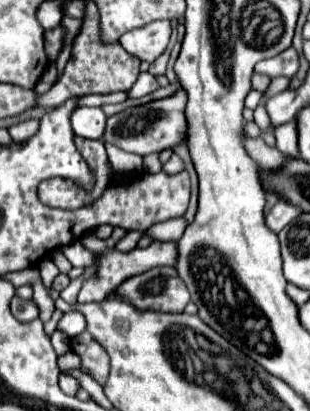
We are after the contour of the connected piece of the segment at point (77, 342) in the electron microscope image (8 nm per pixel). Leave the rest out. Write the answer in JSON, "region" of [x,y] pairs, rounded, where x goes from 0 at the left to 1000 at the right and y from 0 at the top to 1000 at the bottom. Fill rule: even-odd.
{"region":[[[268,805],[261,815],[235,820],[229,825],[229,849],[261,864],[268,873],[268,893],[287,898],[294,917],[332,937],[332,927],[345,927],[345,912],[352,912],[352,869],[345,869],[345,854],[294,820],[294,810]]]}

